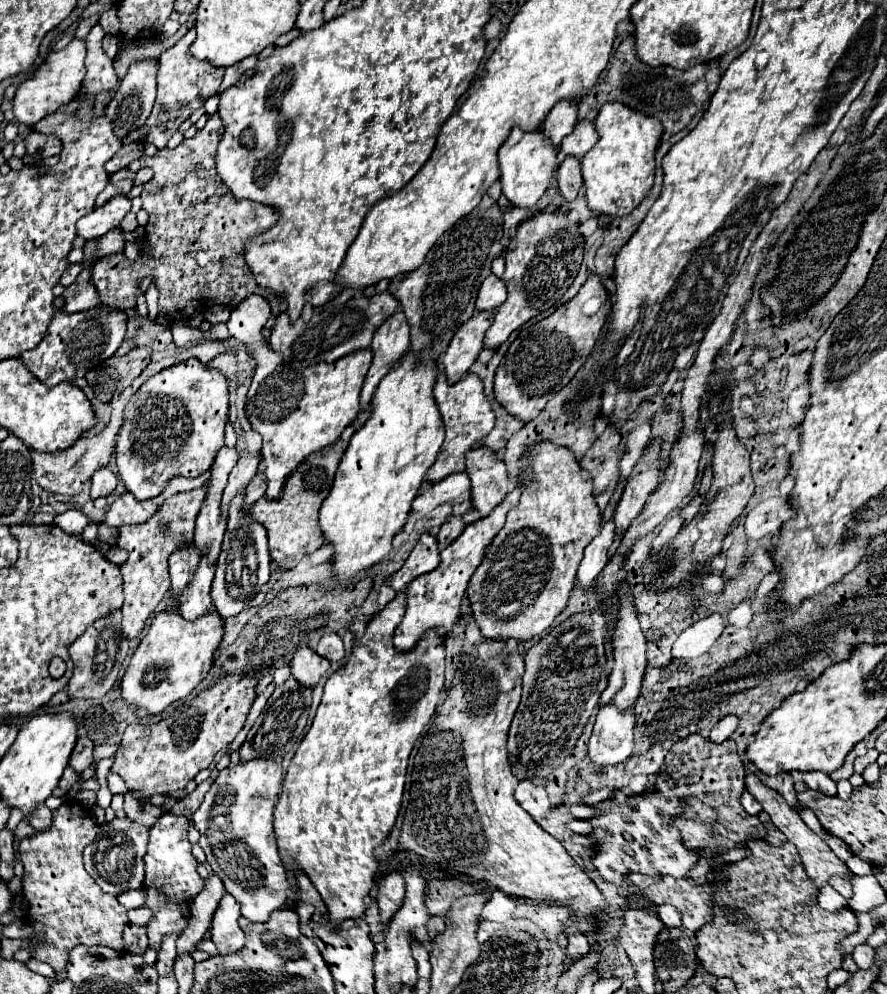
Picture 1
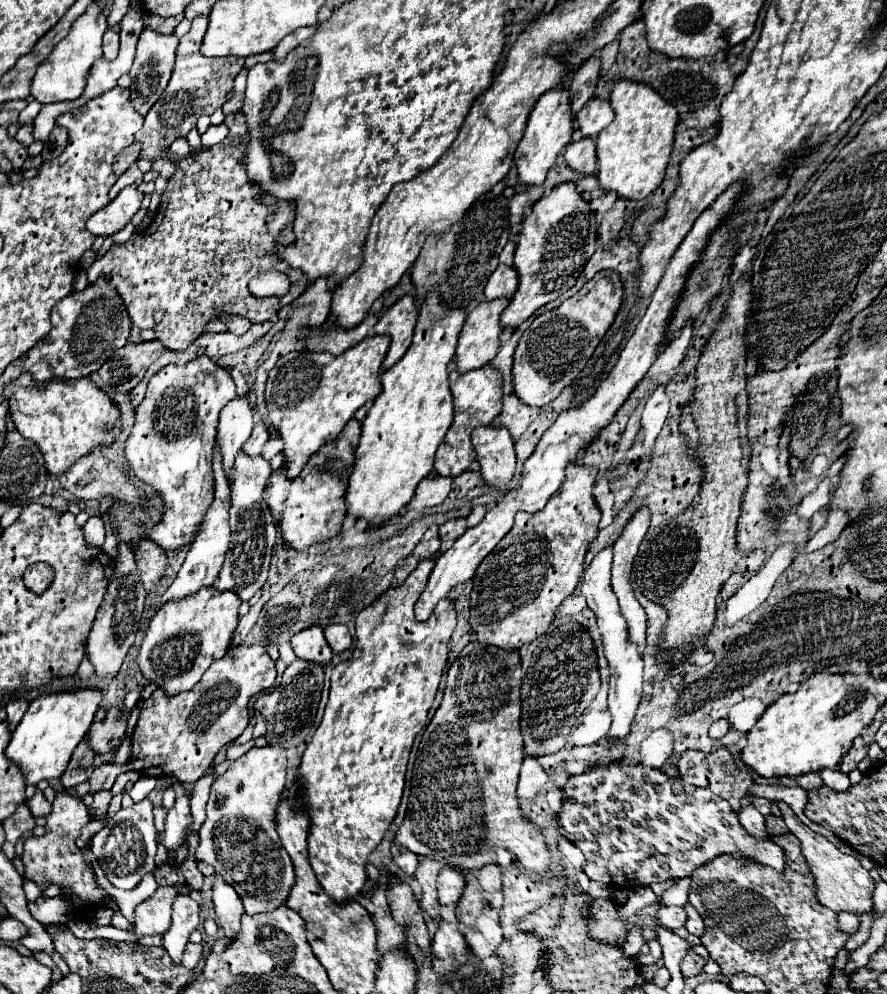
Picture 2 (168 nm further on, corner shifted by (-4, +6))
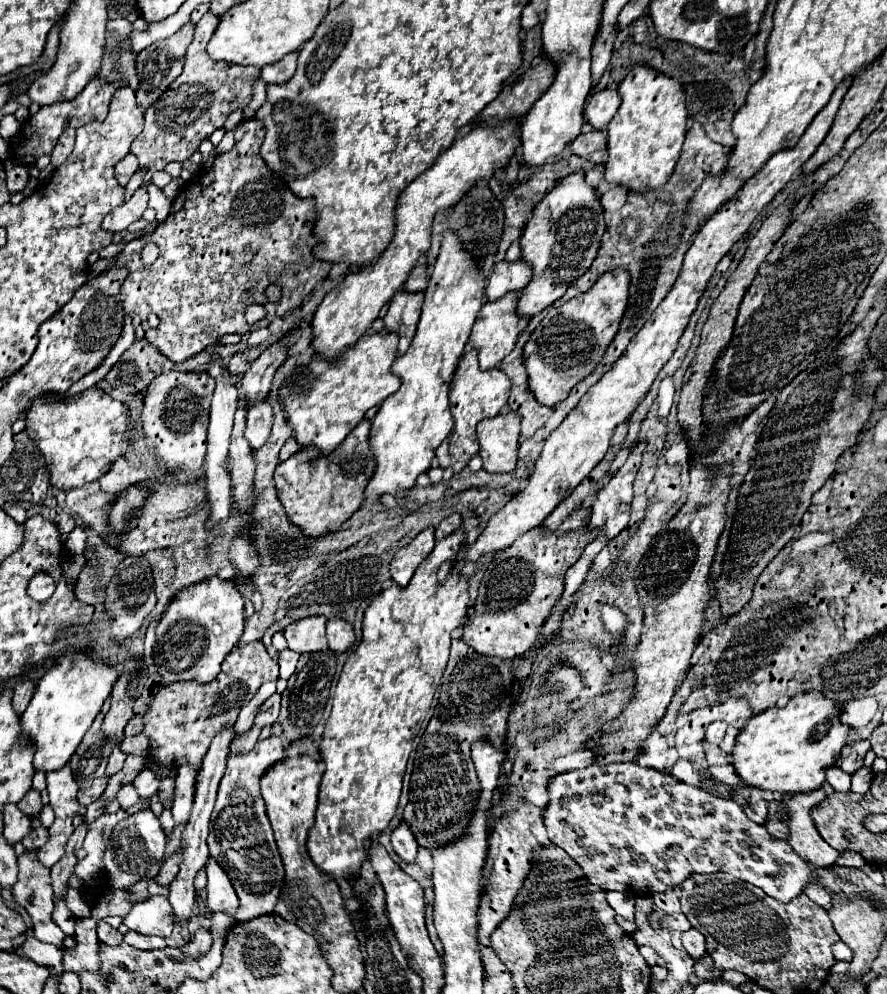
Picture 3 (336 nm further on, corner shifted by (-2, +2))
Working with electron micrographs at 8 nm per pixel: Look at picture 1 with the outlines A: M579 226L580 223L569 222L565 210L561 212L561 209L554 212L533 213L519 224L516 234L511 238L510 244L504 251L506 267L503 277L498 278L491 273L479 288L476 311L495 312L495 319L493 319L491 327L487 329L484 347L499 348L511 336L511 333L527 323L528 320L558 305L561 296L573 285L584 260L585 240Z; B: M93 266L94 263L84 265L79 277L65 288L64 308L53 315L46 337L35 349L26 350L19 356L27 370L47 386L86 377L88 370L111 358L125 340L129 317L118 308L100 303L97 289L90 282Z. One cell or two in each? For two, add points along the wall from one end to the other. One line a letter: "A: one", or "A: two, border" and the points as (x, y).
A: two, border (502, 278), (506, 286), (507, 295), (495, 311)
B: two, border (100, 304), (75, 312), (63, 309)

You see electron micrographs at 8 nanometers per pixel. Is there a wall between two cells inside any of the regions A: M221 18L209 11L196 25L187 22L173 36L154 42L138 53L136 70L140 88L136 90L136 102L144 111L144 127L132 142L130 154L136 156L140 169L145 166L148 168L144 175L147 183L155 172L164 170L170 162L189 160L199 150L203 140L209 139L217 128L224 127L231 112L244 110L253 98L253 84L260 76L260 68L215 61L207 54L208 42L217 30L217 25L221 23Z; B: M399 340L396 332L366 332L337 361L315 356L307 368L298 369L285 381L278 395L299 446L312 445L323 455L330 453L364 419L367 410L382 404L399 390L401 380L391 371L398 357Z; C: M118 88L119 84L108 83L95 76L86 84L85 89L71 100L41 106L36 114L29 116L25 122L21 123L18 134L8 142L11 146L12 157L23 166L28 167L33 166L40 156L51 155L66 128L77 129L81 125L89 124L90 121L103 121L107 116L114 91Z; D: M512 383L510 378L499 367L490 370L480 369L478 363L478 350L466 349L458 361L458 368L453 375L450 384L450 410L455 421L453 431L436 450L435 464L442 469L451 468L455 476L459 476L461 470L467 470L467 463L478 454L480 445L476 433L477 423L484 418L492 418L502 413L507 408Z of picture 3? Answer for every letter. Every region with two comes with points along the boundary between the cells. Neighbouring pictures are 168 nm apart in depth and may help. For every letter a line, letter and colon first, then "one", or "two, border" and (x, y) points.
A: two, border (196, 25), (192, 40), (185, 51), (182, 71), (144, 111)
B: one
C: one
D: one

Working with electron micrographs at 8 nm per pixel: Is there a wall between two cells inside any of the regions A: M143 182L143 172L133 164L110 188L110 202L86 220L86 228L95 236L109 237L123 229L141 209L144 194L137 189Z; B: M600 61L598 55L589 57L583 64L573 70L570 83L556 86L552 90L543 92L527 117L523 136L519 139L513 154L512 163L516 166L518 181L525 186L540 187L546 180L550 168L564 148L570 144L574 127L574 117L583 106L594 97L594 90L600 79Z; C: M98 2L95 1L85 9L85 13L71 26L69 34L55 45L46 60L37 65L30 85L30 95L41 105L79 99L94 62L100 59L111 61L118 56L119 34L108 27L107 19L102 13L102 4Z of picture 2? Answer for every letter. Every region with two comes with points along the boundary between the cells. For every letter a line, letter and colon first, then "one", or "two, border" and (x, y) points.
A: two, border (137, 186), (133, 184), (123, 187), (110, 200)
B: two, border (567, 84), (569, 110), (573, 117)
C: two, border (108, 27), (103, 32), (101, 38), (102, 58)

